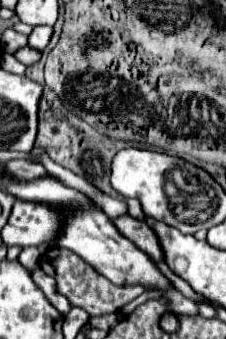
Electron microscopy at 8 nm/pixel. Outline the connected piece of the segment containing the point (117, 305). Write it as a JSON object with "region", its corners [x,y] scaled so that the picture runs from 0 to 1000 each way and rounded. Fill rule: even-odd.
{"region":[[[226,729],[217,740],[199,740],[199,752],[181,758],[181,794],[252,829],[261,864],[279,864],[314,888],[314,900],[376,912],[403,935],[509,923],[642,858],[615,841],[553,841],[553,847],[500,841],[482,823],[465,823],[429,799],[412,799],[412,788],[376,782],[376,770],[358,770],[341,752],[323,752],[296,735],[261,735],[261,729]]]}

